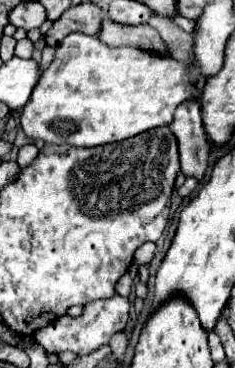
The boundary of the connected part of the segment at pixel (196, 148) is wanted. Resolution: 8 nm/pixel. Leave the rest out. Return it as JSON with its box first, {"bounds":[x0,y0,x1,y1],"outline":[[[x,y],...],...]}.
{"bounds":[168,99,210,179],"outline":[[[196,99],[178,105],[172,123],[168,125],[178,139],[180,147],[180,171],[184,175],[194,175],[202,179],[208,167],[210,143],[200,119],[200,105]]]}

